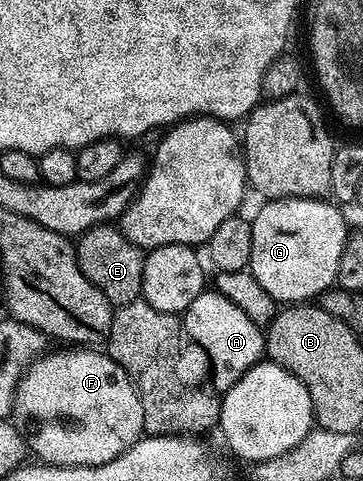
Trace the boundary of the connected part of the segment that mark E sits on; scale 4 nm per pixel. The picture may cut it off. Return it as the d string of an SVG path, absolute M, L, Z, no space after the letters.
M103 224L85 230L77 239L76 249L80 272L84 272L84 276L88 276L88 280L92 280L92 284L100 288L100 292L104 292L111 306L117 308L142 298L146 254L141 246L127 240L117 225Z

